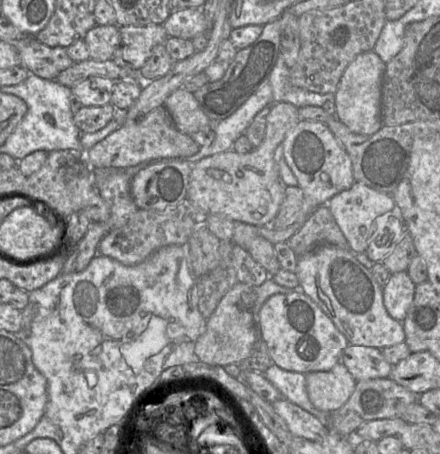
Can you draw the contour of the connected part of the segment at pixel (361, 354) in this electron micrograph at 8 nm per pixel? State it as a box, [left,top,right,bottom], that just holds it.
[341,344,393,382]

